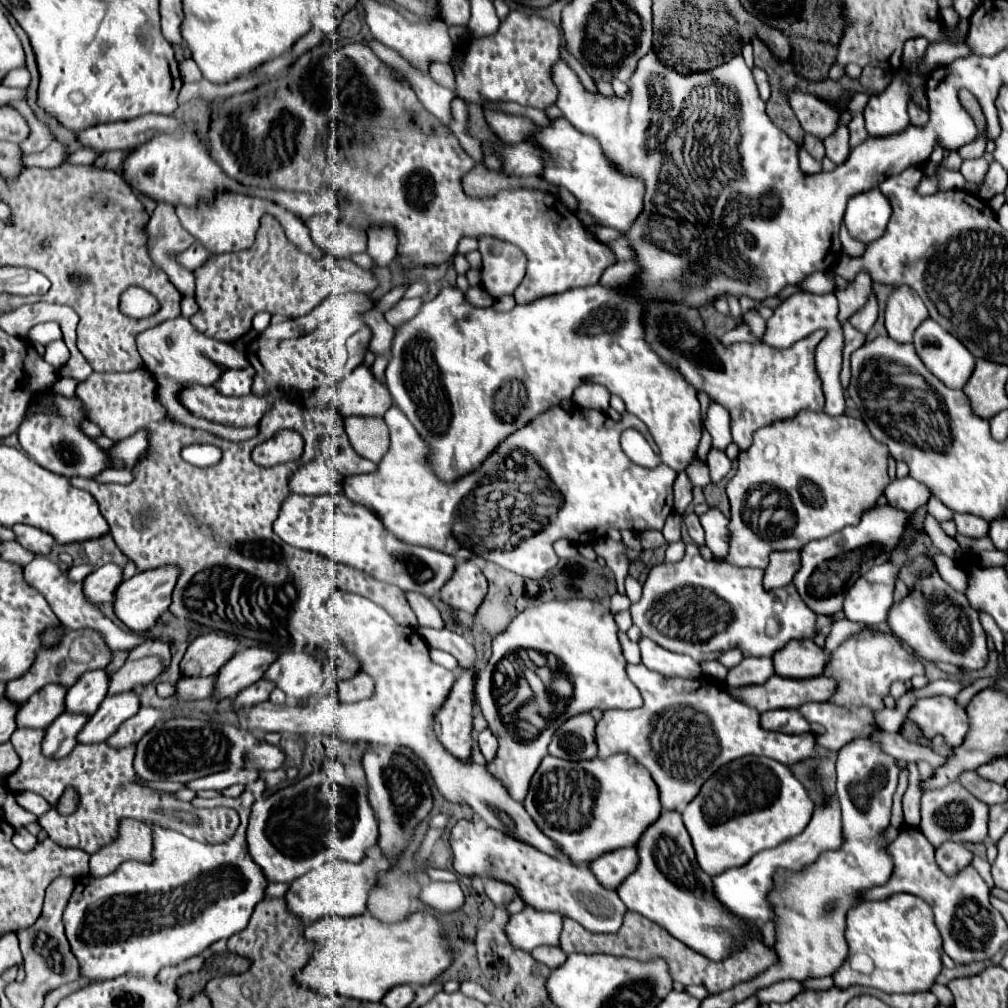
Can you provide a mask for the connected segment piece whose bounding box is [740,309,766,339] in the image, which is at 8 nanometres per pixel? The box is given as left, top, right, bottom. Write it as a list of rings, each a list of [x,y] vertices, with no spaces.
[[[754,309],[752,311],[748,311],[748,313],[742,313],[740,315],[740,319],[752,329],[752,333],[758,337],[758,339],[762,339],[762,335],[764,335],[764,319],[758,315],[758,313],[754,313]]]

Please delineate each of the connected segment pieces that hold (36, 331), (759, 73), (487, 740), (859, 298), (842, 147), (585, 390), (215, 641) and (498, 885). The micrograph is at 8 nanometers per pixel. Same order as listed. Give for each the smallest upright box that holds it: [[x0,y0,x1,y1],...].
[[28,323,62,345],[752,69,772,101],[478,727,498,761],[836,271,872,321],[824,125,850,165],[572,383,610,411],[180,631,240,677],[486,879,516,905]]

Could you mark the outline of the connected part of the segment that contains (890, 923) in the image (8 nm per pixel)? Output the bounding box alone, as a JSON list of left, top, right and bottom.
[832,893,942,993]

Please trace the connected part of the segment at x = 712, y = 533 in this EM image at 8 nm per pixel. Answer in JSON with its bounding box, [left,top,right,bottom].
[700,509,730,557]

